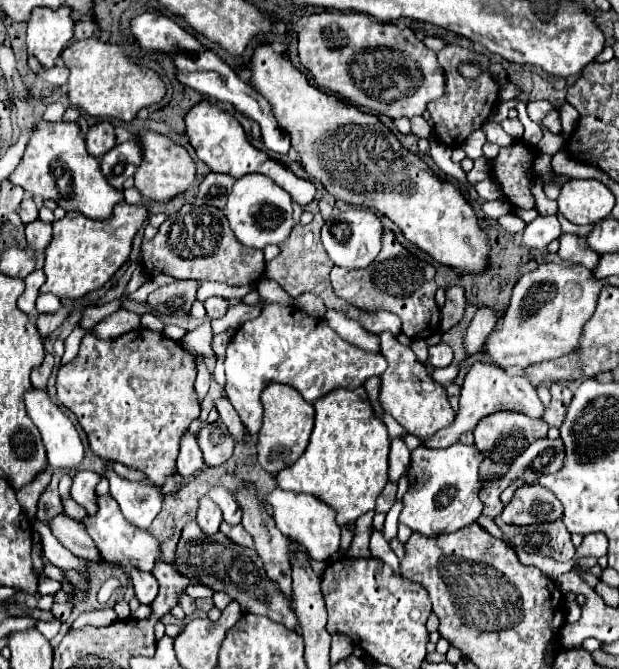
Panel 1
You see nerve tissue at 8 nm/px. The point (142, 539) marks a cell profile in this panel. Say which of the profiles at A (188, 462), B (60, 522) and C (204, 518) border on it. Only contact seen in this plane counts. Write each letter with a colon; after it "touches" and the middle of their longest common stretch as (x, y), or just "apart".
A: apart
B: touches (92, 540)
C: apart

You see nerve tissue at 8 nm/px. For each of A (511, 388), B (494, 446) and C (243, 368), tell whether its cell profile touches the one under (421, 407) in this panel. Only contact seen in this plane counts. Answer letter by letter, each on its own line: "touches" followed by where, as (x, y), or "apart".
A: touches (440, 429)
B: apart
C: touches (386, 362)

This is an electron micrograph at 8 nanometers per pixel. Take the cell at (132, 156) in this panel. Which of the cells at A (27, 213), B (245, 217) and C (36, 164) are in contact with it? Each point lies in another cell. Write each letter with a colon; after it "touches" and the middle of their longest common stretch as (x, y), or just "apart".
A: apart
B: apart
C: touches (106, 179)

